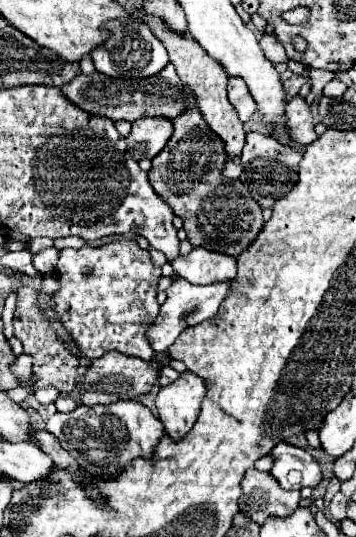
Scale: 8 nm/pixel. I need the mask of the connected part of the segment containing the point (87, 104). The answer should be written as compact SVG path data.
M166 64L158 74L150 76L150 78L134 78L134 80L110 78L100 72L92 72L90 76L78 74L72 82L64 84L60 90L62 90L64 98L68 102L72 102L74 106L78 106L80 110L94 114L94 116L108 118L112 122L118 122L118 120L134 122L142 116L176 118L182 110L186 110L186 106L196 104L194 94L190 94L190 90L186 90L186 86L182 86L182 80L178 78L174 66L170 66L170 64Z

